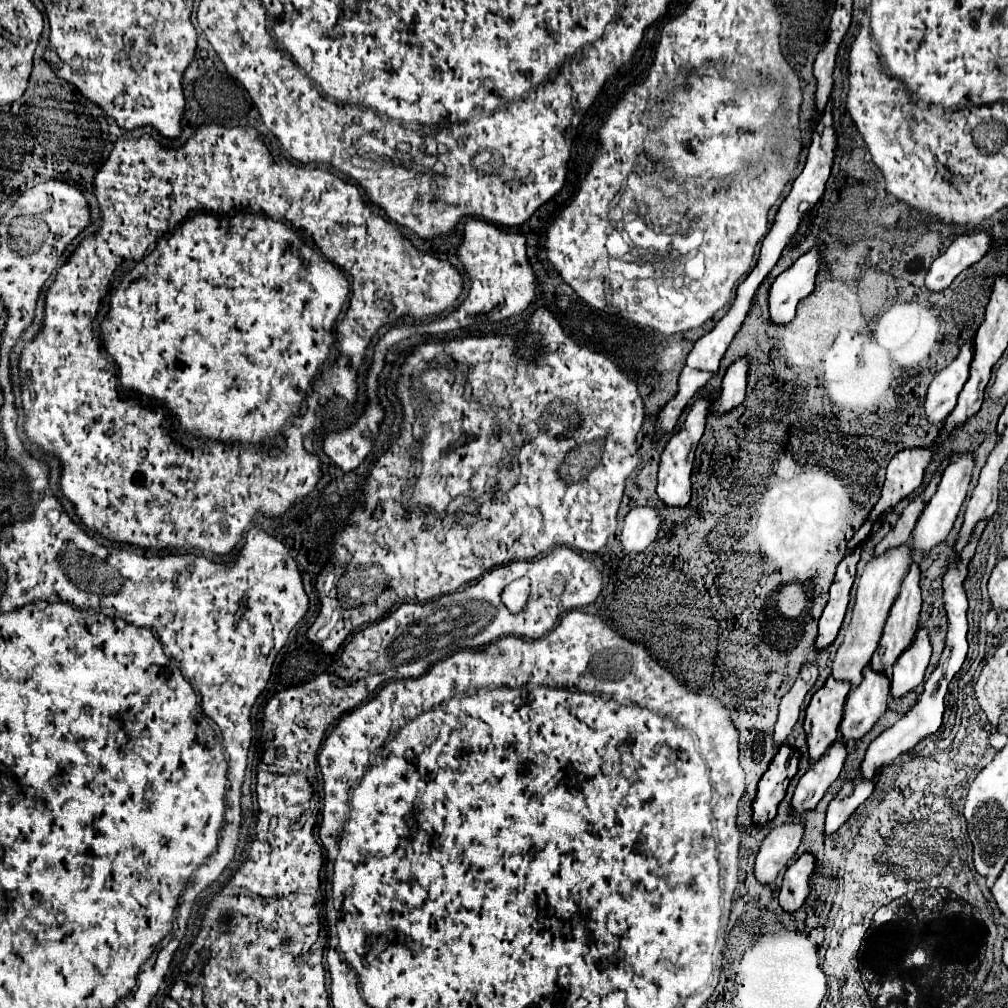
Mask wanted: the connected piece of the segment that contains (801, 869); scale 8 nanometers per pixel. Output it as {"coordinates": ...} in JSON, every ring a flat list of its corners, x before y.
{"coordinates":[[801,854,785,872,783,886,779,892,779,904,787,912,795,912,803,906,809,894,809,878,815,870,815,858,811,854]]}

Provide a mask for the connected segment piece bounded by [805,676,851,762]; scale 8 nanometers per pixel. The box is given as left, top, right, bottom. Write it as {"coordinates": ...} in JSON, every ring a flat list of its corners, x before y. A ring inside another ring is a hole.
{"coordinates":[[833,676,813,694,805,716,805,732,809,744,809,758,817,762,823,752,839,738,839,722,843,718,843,702,851,690,849,682,835,680]]}

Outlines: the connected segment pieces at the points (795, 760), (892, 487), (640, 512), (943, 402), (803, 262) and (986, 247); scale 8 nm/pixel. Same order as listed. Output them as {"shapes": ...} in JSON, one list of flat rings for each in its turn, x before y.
{"shapes":[[[787,744,779,746,769,770,759,780,759,790,753,800,753,820,755,824,767,824,775,818,777,806,783,800,791,778,799,770,799,750]],[[915,448,915,450,897,452,887,466,887,478,883,484,881,500,877,502,877,506,869,516,875,518,875,514,887,514,891,506,899,504,907,494,919,488,923,482,925,468,935,452,937,448,929,448,929,450]],[[651,506,631,508,623,522,623,532,621,532,623,548,627,552,643,552,657,538,661,524,663,518,655,508]],[[973,340,963,342,955,360,947,368,943,368,931,382,927,400,925,400,925,410,927,410,929,422,937,424,953,412,953,408,957,404,957,396,969,378,969,366,971,366,973,354,975,354]],[[813,248,803,254,789,270,777,276,769,292,769,310,775,324,787,324,795,318,795,308,801,298,815,288,815,276,825,264,821,250]],[[969,232,969,234,955,236,947,252,933,262,925,286,931,292,939,292,947,288,957,274,977,264,991,250,991,246,993,240,987,232]]]}

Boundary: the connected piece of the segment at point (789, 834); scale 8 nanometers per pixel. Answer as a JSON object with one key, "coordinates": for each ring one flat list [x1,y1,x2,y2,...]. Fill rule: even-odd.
{"coordinates":[[803,822,773,826,765,836,755,860,755,876,759,882,773,882,787,866,803,838]]}

